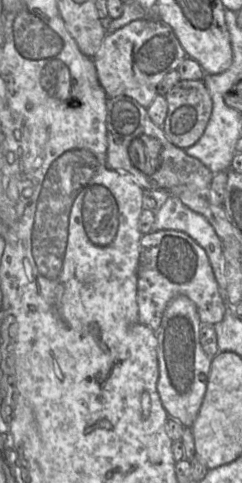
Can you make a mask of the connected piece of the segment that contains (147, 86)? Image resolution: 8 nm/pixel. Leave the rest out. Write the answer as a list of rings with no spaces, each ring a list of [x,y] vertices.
[[[138,19],[106,34],[92,59],[107,98],[126,95],[147,108],[157,95],[157,85],[185,56],[186,52],[170,26],[160,19]]]

